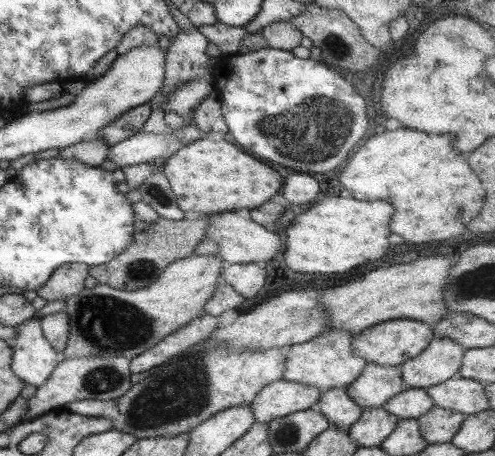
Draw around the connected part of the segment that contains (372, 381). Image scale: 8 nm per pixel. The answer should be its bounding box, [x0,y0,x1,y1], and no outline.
[344,362,404,408]

